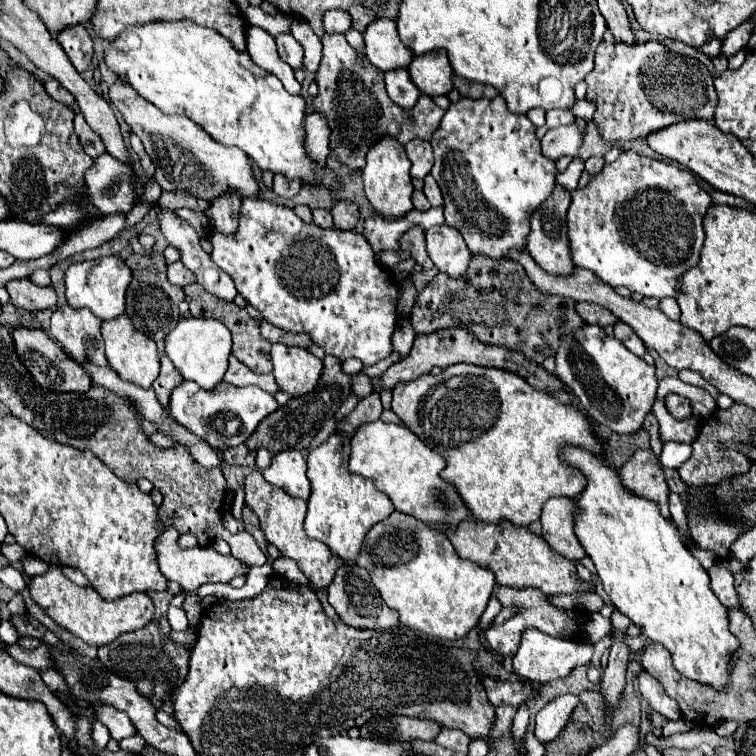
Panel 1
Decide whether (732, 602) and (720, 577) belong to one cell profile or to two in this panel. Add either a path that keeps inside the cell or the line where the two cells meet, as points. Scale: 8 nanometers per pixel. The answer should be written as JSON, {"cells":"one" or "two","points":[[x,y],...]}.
{"cells":"one","points":[[733,598]]}

